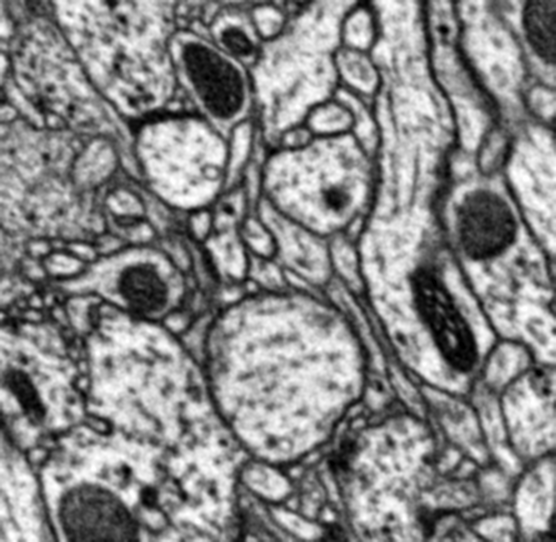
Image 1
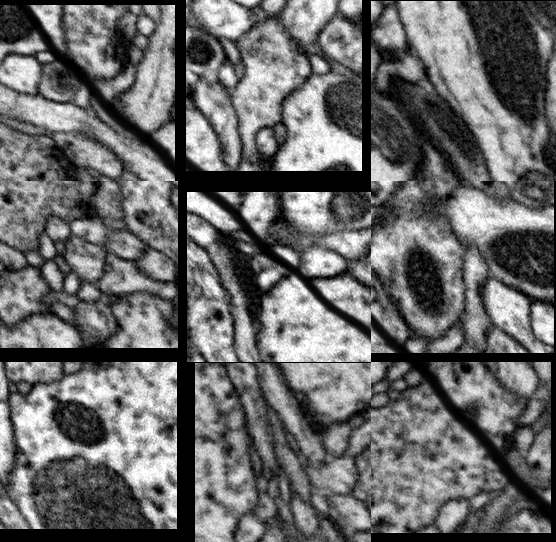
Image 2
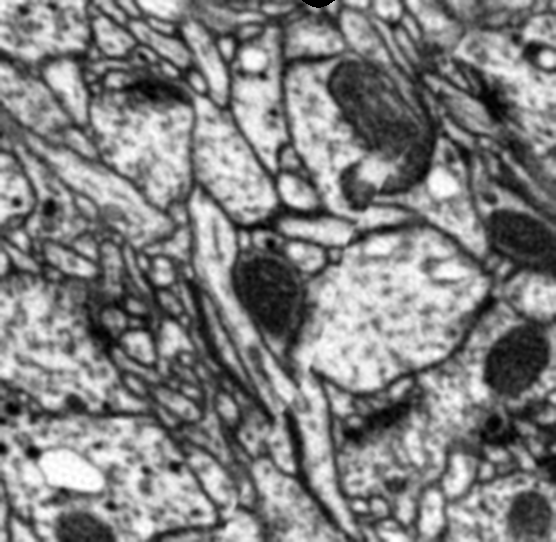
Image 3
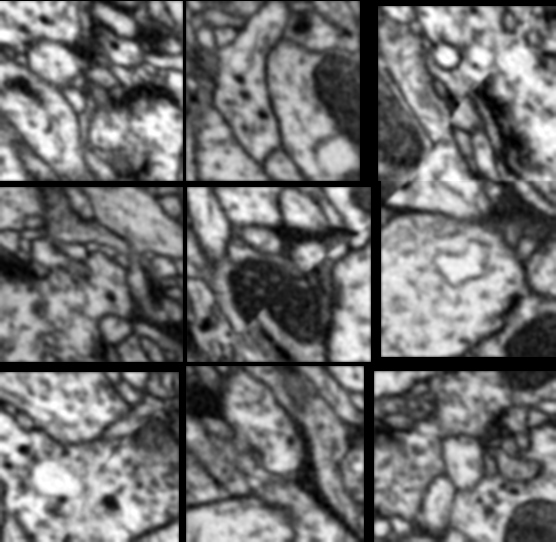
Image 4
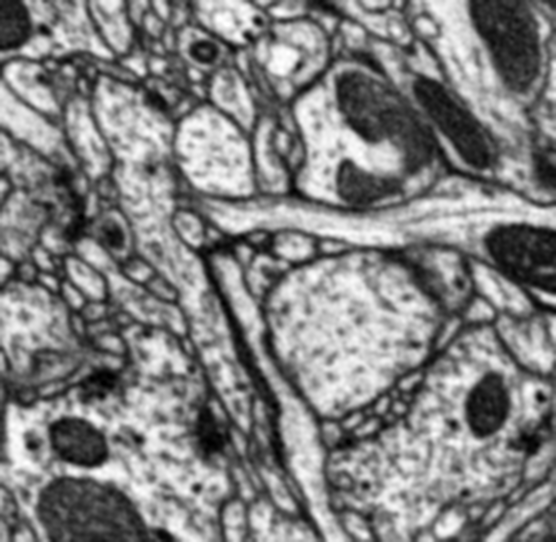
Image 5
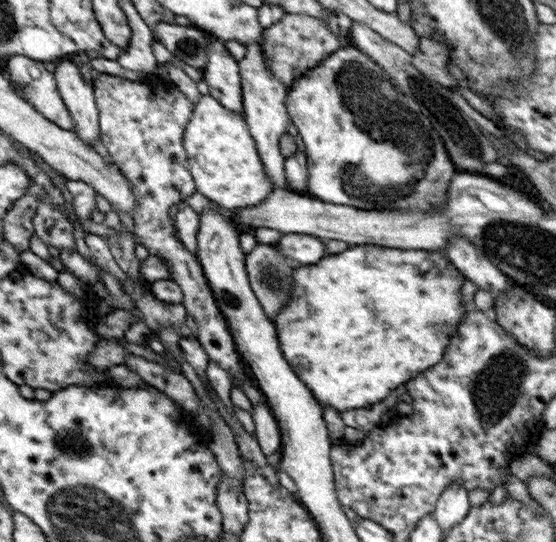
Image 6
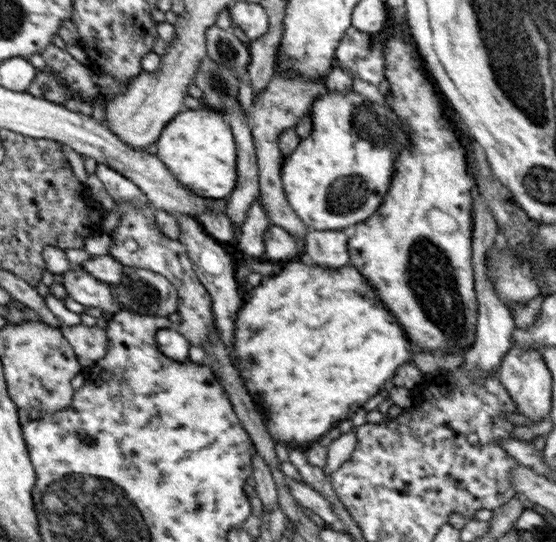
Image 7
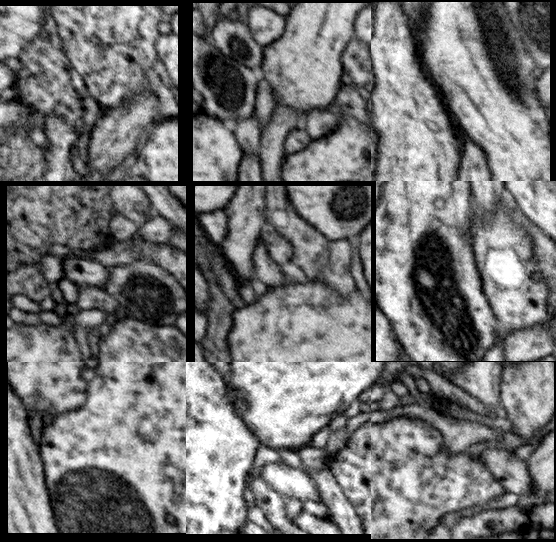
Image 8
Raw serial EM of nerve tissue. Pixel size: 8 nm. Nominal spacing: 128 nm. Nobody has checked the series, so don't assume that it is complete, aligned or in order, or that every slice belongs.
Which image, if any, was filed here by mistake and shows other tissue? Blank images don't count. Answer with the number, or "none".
none

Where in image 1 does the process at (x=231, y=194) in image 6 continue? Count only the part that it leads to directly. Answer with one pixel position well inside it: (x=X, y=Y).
(x=184, y=161)

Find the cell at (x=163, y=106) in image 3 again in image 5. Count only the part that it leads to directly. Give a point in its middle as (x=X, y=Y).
(x=139, y=130)

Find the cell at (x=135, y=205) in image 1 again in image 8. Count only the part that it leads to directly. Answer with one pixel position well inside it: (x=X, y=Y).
(x=130, y=200)

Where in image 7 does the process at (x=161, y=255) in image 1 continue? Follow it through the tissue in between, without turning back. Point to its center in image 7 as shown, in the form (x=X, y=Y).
(x=142, y=291)

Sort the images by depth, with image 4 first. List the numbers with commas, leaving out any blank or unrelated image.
4, 3, 6, 5, 2, 7, 8, 1

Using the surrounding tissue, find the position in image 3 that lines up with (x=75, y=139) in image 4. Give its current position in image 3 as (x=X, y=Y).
(x=81, y=138)

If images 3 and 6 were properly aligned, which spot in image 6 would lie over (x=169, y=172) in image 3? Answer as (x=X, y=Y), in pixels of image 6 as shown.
(x=174, y=162)

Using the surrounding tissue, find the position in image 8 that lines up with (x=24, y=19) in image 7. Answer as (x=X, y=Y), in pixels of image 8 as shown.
(x=16, y=24)

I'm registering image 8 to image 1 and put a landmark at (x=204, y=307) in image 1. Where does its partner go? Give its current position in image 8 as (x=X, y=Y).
(x=213, y=312)

